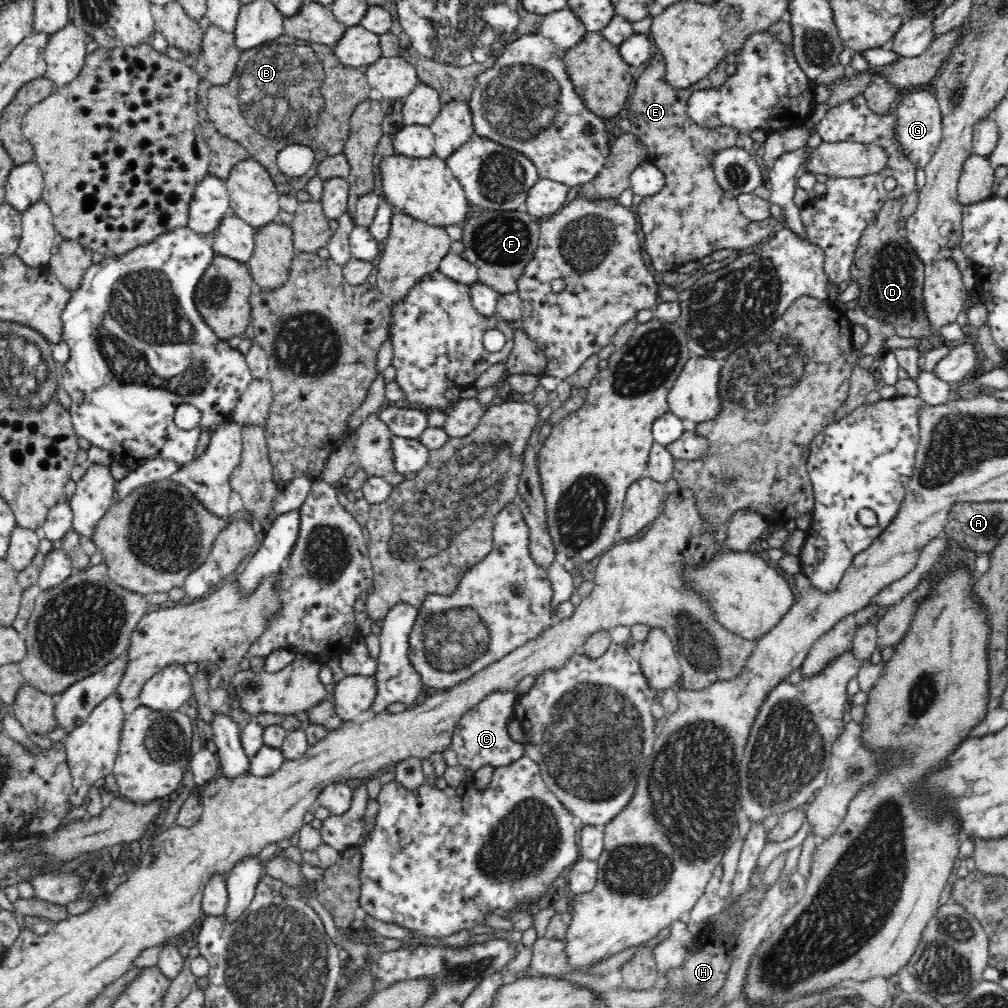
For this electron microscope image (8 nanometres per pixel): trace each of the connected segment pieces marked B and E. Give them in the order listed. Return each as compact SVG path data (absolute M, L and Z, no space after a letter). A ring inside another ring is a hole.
M282 34L273 41L241 51L234 76L228 84L212 85L208 90L208 117L214 128L227 138L239 143L268 171L276 183L279 194L294 193L306 187L310 176L317 174L318 163L328 156L343 153L354 108L370 94L370 86L362 68L342 64L333 47L297 39ZM291 145L309 147L314 153L314 163L302 176L284 174L277 163L278 153Z
M657 52L642 68L639 69L638 80L634 86L634 94L630 96L629 112L634 112L634 120L631 122L631 132L640 140L647 151L647 163L656 166L664 175L664 186L660 192L643 198L634 207L634 212L640 221L644 244L642 250L648 254L648 260L652 268L658 272L668 271L682 266L686 262L700 260L704 256L712 254L719 248L734 248L741 250L747 246L752 246L755 242L760 242L768 236L774 234L774 218L771 216L765 220L749 220L739 210L737 196L725 192L714 178L713 170L709 166L712 156L716 150L731 148L736 145L736 140L740 136L740 130L730 126L720 126L716 128L704 128L699 126L687 112L688 100L695 91L719 90L727 81L728 63L724 60L714 67L714 70L704 77L700 82L696 82L689 88L675 88L668 83L666 78L665 60Z

